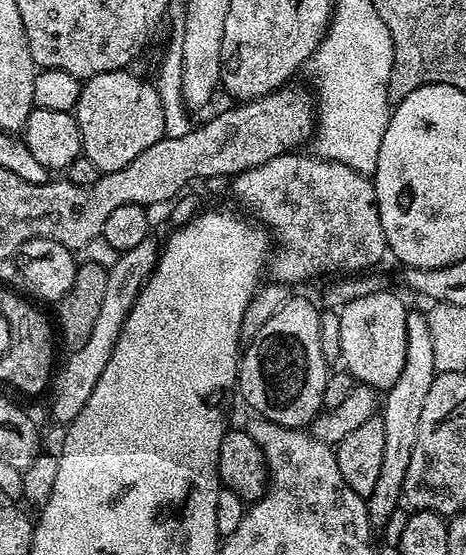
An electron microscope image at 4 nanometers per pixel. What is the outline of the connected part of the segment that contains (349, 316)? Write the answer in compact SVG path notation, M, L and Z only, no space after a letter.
M389 289L360 296L360 300L352 300L338 314L340 320L341 361L346 362L345 369L354 377L355 383L372 386L379 392L389 390L392 384L404 372L404 352L408 352L408 328L405 306Z

